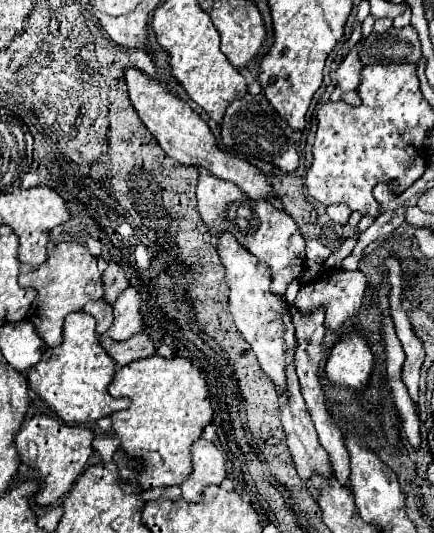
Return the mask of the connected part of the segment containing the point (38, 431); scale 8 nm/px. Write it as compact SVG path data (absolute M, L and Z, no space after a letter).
M36 414L26 420L16 434L16 446L22 462L42 472L42 490L36 494L38 504L56 504L64 494L70 492L82 468L92 454L94 432L84 426L72 426L50 414Z

